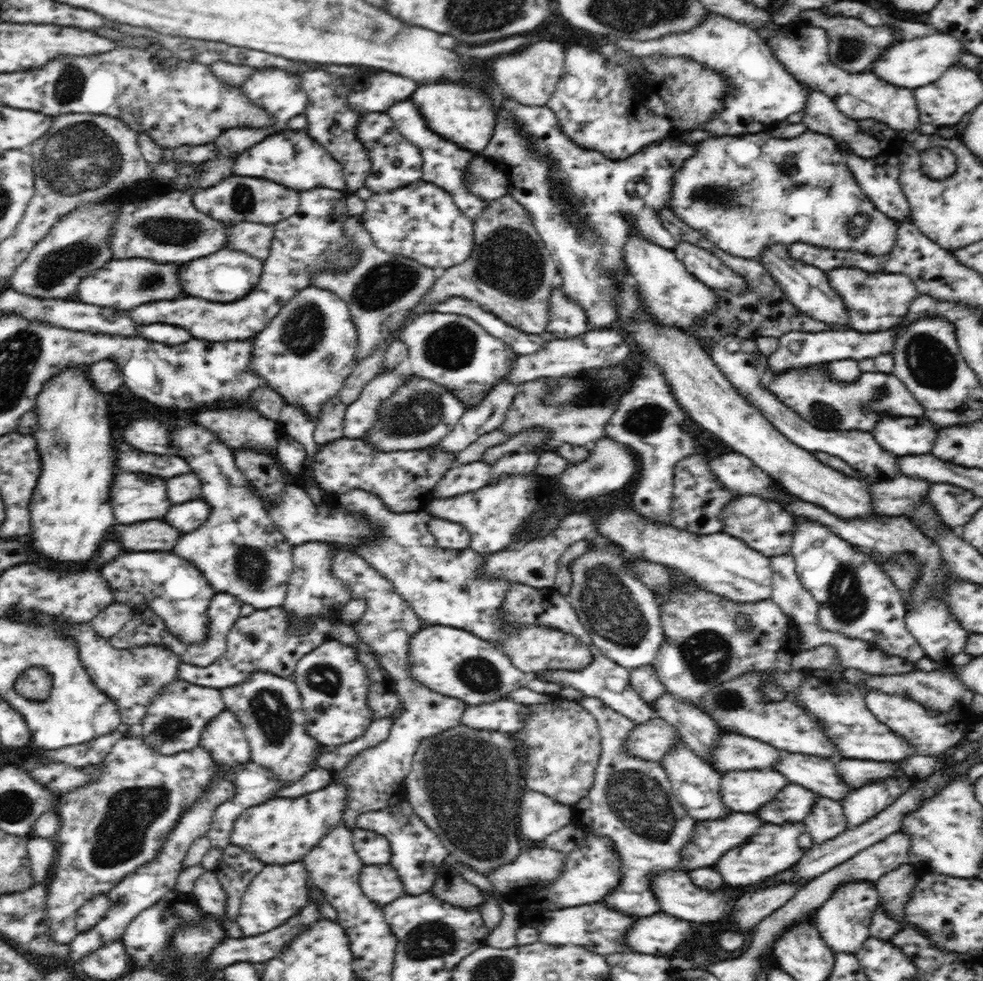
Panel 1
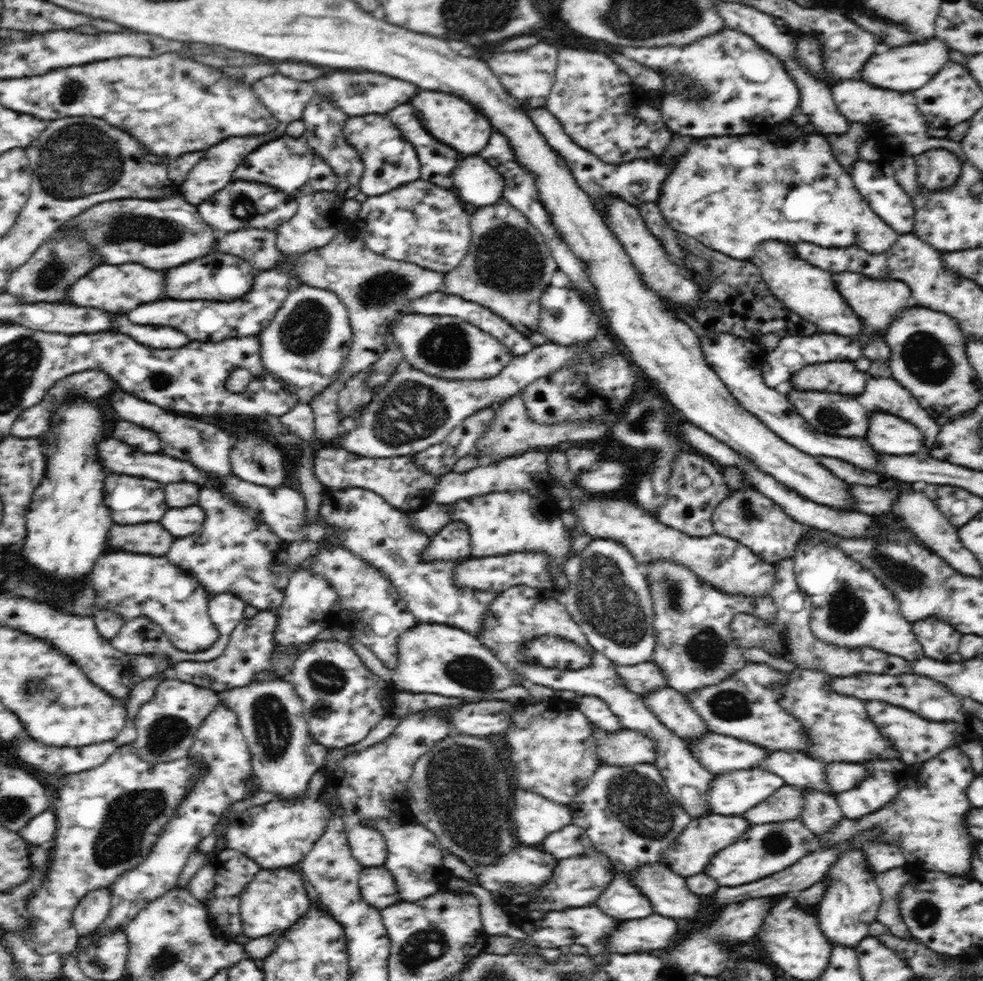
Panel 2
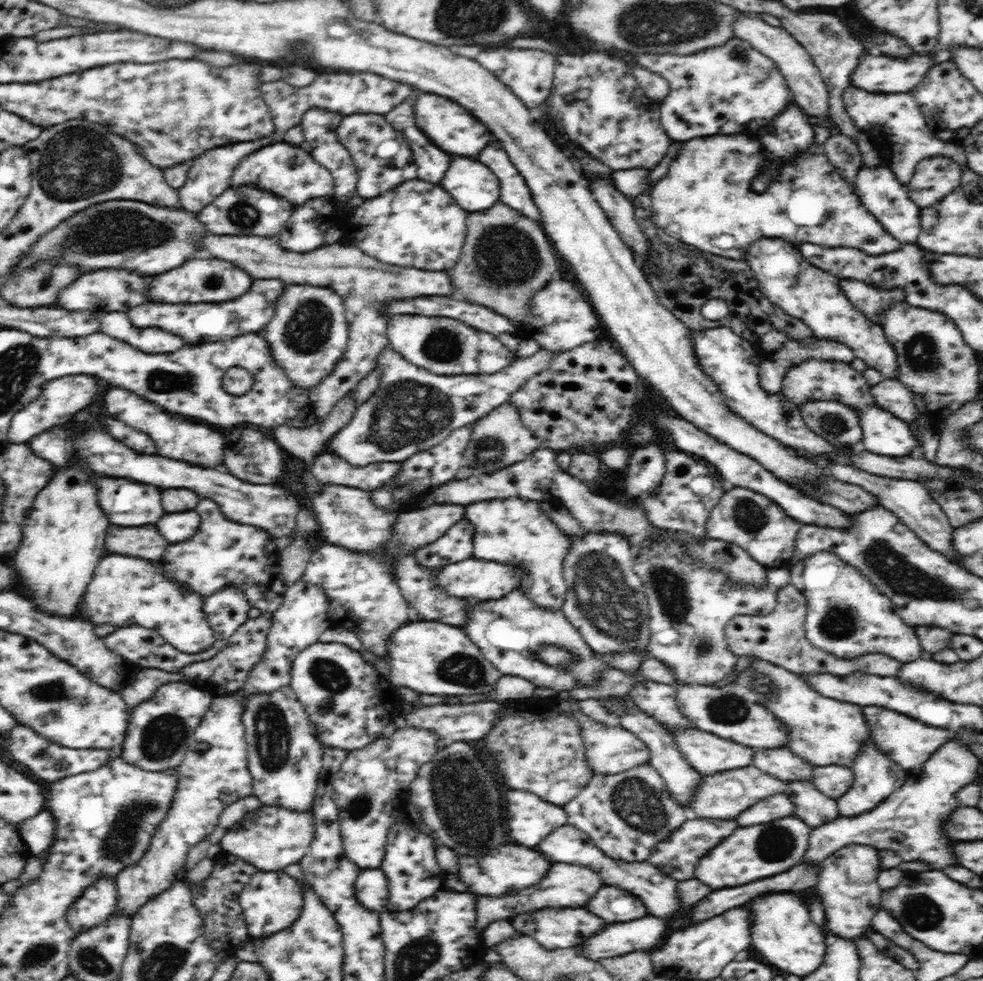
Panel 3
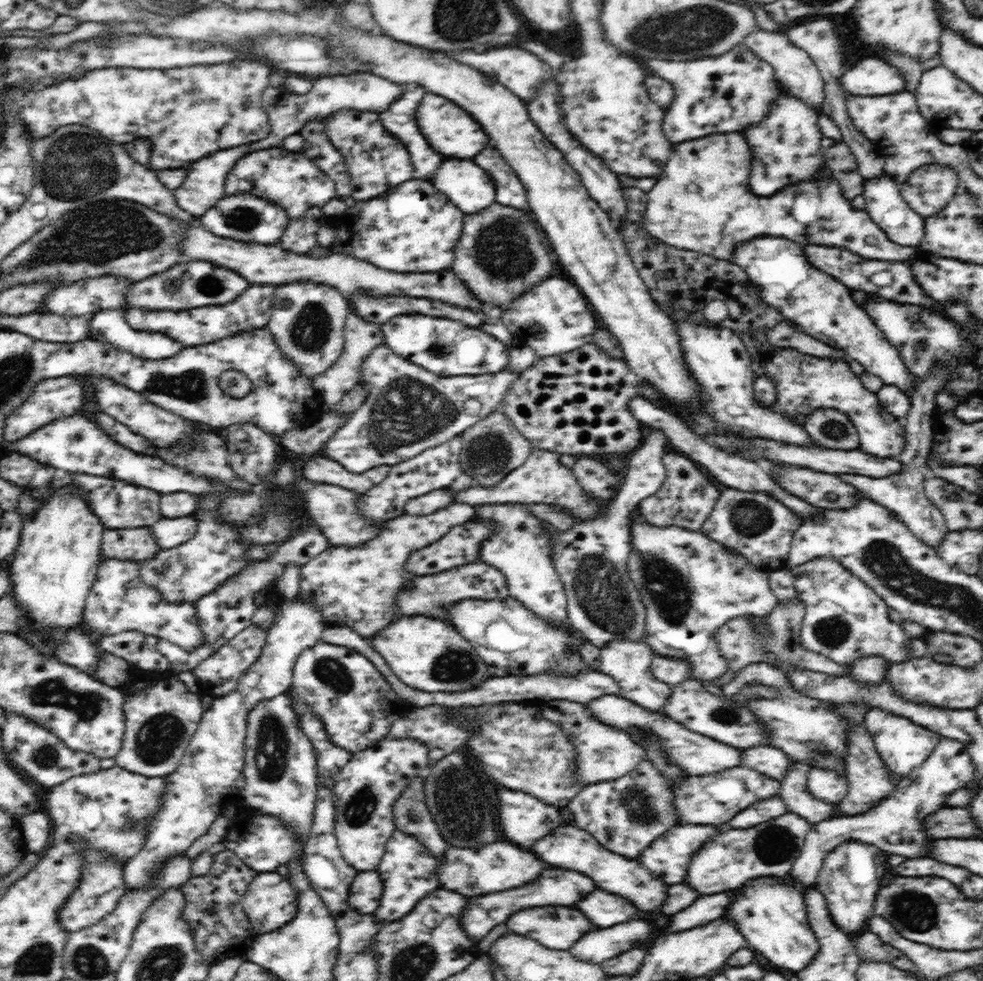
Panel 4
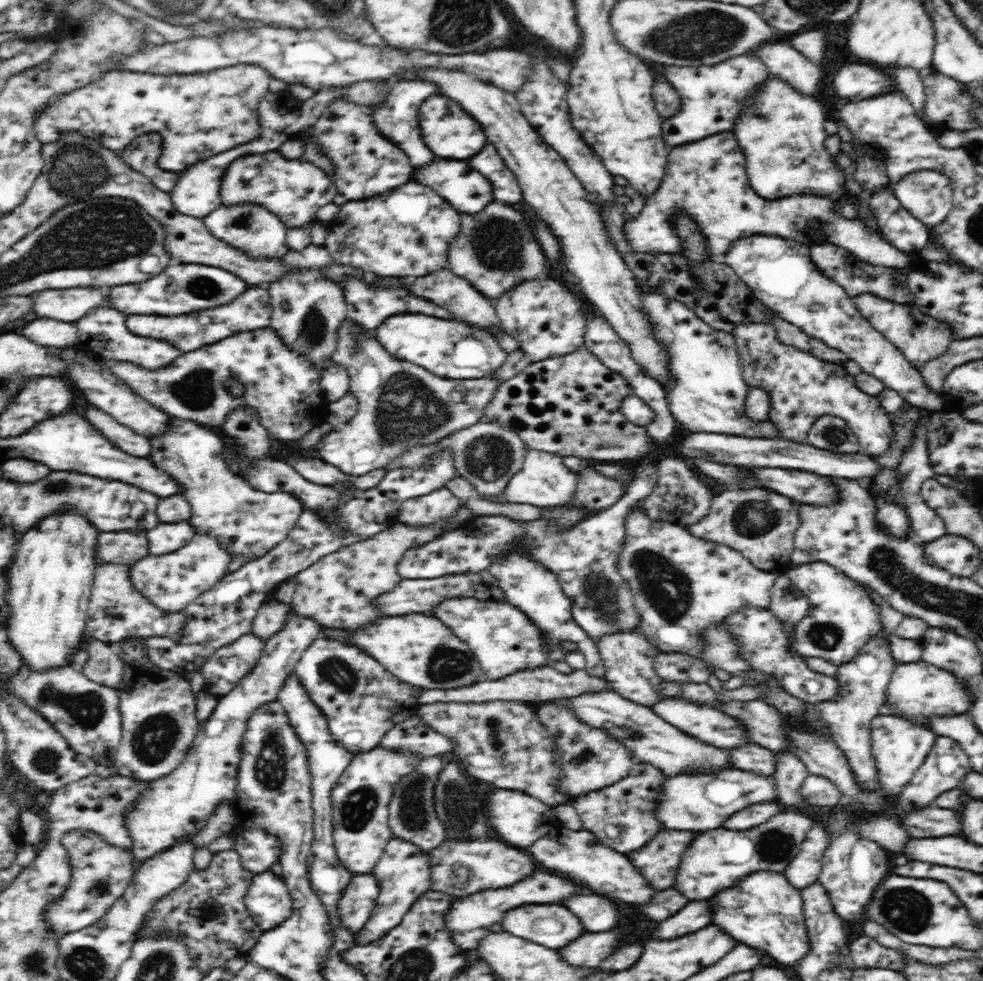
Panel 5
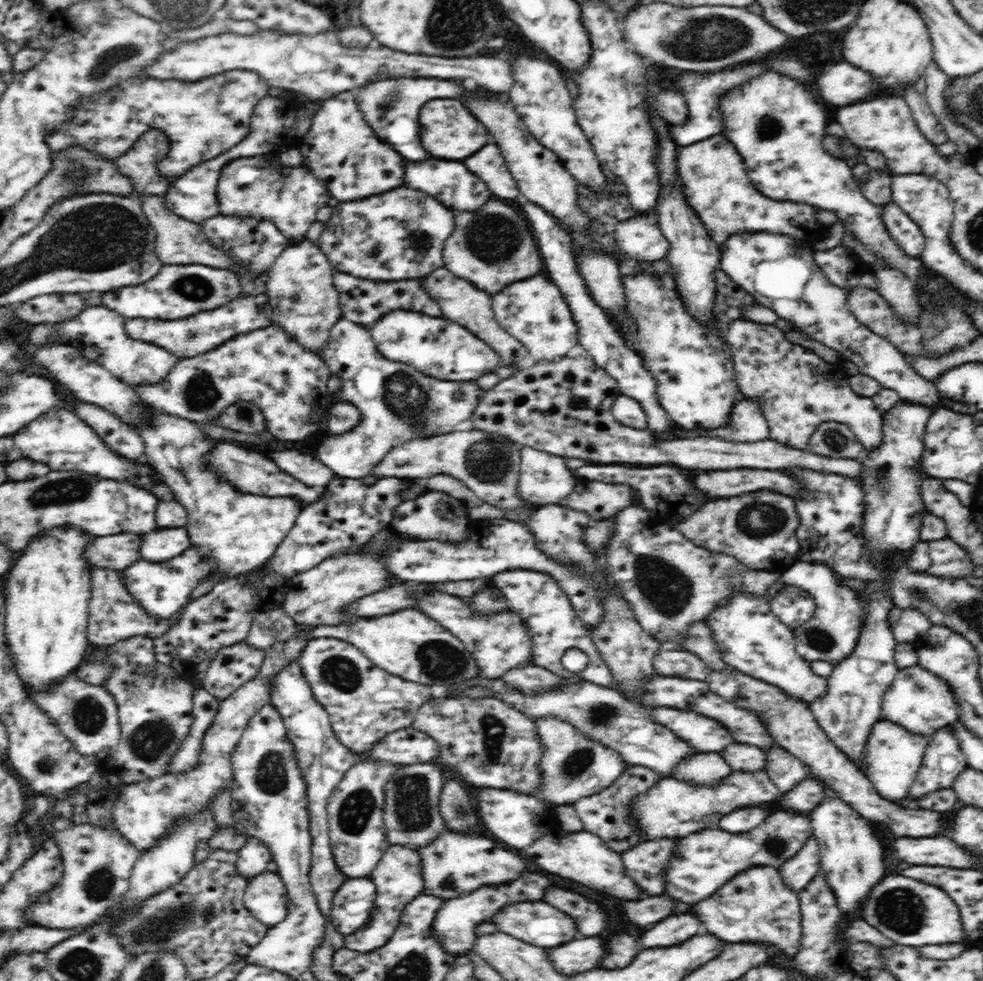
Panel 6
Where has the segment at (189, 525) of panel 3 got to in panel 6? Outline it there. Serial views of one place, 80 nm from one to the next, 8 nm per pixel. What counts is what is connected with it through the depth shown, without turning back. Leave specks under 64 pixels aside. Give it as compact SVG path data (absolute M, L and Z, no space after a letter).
M170 528L170 530L154 530L142 536L139 554L148 562L166 562L190 547L186 528Z

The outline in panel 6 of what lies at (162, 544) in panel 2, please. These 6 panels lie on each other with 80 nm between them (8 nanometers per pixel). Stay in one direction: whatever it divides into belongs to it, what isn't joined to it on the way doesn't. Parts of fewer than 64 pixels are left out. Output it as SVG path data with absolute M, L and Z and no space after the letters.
M118 534L118 536L104 536L94 538L86 546L86 560L98 568L112 568L124 570L128 564L134 564L138 558L140 536L134 534Z

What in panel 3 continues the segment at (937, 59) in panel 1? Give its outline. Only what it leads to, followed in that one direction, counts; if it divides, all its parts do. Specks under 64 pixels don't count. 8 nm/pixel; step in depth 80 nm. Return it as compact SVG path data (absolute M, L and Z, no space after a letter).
M913 52L908 58L868 55L858 63L849 84L872 93L910 92L936 65L932 61L934 54L916 55Z

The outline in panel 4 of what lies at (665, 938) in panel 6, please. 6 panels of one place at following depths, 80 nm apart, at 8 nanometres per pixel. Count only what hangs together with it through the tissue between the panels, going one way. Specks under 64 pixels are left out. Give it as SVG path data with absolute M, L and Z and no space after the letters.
M732 892L700 896L698 900L694 900L692 906L688 906L686 910L672 916L672 922L668 924L668 932L684 932L684 930L708 924L708 922L724 916L732 896L734 896Z

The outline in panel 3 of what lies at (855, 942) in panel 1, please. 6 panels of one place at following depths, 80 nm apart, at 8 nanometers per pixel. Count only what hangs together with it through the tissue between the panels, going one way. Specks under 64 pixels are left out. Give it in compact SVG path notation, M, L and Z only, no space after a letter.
M851 844L839 848L822 863L816 892L826 913L827 930L847 941L856 941L869 933L872 919L881 909L882 888L877 879L882 871L878 849L870 845Z

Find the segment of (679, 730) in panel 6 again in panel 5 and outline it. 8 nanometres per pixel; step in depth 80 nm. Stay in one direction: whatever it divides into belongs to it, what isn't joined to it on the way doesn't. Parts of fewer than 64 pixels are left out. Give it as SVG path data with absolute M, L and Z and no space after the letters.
M666 698L659 703L653 704L651 709L662 720L673 724L678 730L685 732L688 736L697 738L700 742L705 742L716 748L738 748L747 745L749 740L747 734L737 718L728 716L721 708L709 706L709 704L694 704L685 698Z

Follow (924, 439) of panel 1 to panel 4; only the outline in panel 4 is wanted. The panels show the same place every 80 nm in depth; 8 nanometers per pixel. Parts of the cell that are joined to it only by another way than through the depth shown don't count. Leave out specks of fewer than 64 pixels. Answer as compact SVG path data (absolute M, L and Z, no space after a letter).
M750 331L738 334L743 345L751 354L751 369L756 379L762 374L771 376L776 385L776 409L786 419L794 419L804 425L807 417L819 409L836 409L846 415L858 431L859 450L870 455L895 459L906 446L905 432L893 415L878 401L876 394L862 385L859 375L850 371L846 360L821 359L796 349L778 348L766 339L766 331Z

